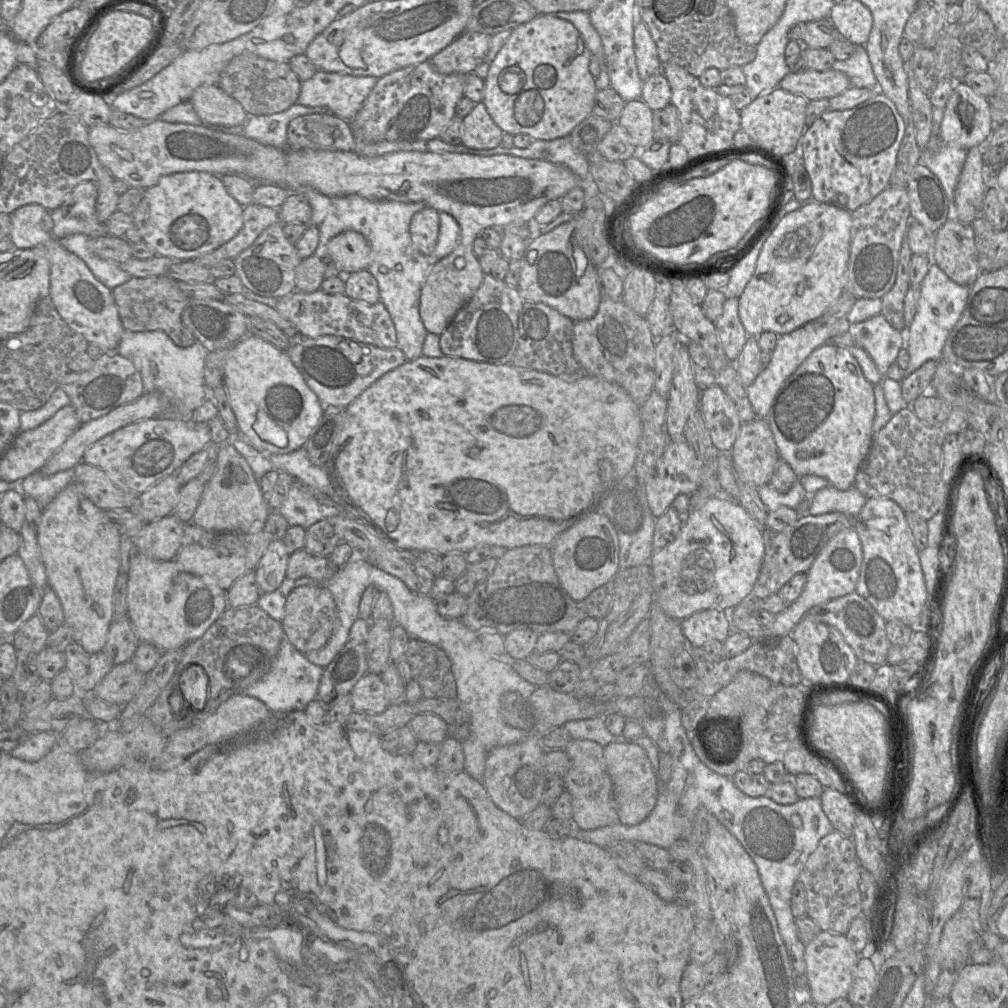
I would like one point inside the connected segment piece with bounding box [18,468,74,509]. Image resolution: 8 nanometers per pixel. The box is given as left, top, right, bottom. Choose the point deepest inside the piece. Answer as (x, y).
(42, 488)

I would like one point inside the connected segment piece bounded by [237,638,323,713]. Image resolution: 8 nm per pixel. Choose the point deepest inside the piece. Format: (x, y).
(292, 682)

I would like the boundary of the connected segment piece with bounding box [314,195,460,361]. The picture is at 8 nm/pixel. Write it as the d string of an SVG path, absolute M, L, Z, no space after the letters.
M348 195L333 197L330 199L331 204L328 213L319 229L319 244L314 252L315 256L322 258L328 255L329 241L339 233L346 230L354 230L361 233L367 240L371 248L371 262L367 270L374 276L378 282L380 291L380 301L387 308L391 319L394 323L397 334L397 346L407 360L415 360L422 354L422 348L428 331L426 330L419 313L420 295L423 285L425 284L433 266L442 258L449 255L459 241L460 227L457 221L448 213L439 212L440 228L438 241L435 250L430 255L424 255L415 247L411 234L410 222L413 215L423 210L427 205L423 202L398 202L398 201L377 201L368 200L358 195Z

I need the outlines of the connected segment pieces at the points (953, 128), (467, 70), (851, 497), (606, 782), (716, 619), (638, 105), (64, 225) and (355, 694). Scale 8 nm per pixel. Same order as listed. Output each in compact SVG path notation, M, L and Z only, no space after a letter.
M964 81L955 82L953 92L944 108L940 128L943 142L969 150L972 147L984 145L994 127L989 100L977 94Z
M464 32L430 62L441 74L468 75L484 62L490 47L491 36L479 32Z
M833 485L819 489L811 496L807 515L840 512L848 517L858 517L867 498L855 487L838 490Z
M573 739L563 749L571 760L571 767L563 781L565 790L572 797L572 823L576 829L593 830L620 823L613 783L603 758L603 748L593 740Z
M719 608L697 611L680 624L684 636L695 647L711 640L723 642L732 632L730 612Z
M641 99L626 102L617 123L628 132L636 148L644 148L653 140L653 111Z
M84 181L74 187L61 206L51 211L54 227L52 235L60 240L73 234L84 234L89 238L107 235L105 222L101 222L96 213L98 186L93 181Z
M367 672L354 685L350 695L353 711L382 713L390 705L385 684L378 674Z

